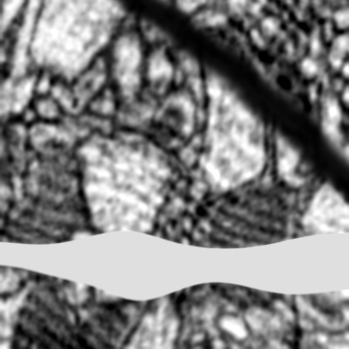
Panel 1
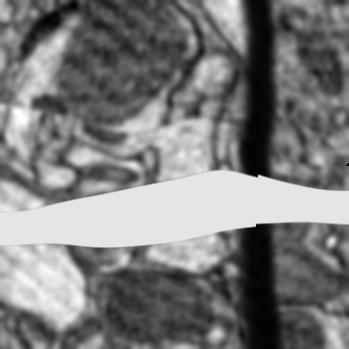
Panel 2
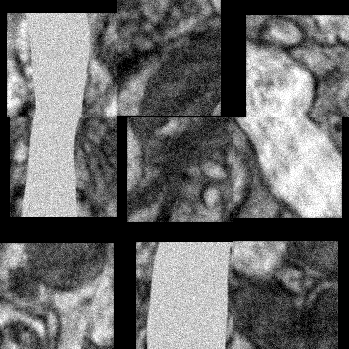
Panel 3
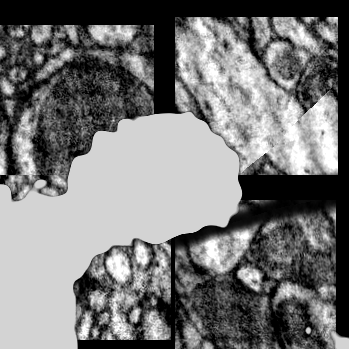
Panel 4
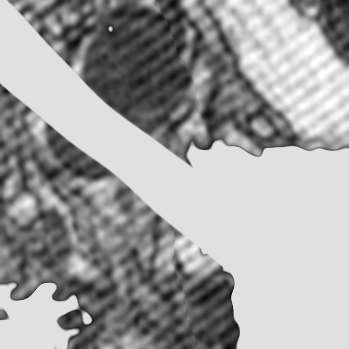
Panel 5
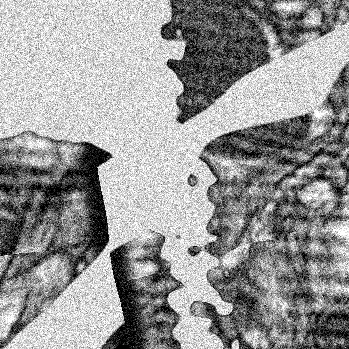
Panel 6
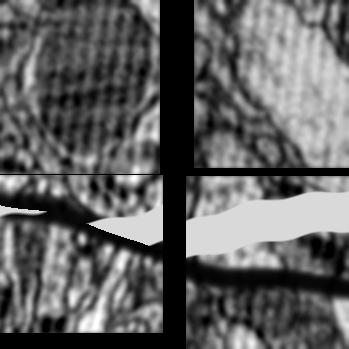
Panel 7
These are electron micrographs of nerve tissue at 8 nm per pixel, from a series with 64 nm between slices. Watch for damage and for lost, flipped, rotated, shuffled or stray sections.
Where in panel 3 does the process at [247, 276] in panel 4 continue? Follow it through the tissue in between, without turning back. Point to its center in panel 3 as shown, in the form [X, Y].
[291, 278]

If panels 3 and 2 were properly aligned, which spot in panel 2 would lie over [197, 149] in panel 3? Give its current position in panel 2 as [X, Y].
[146, 325]

